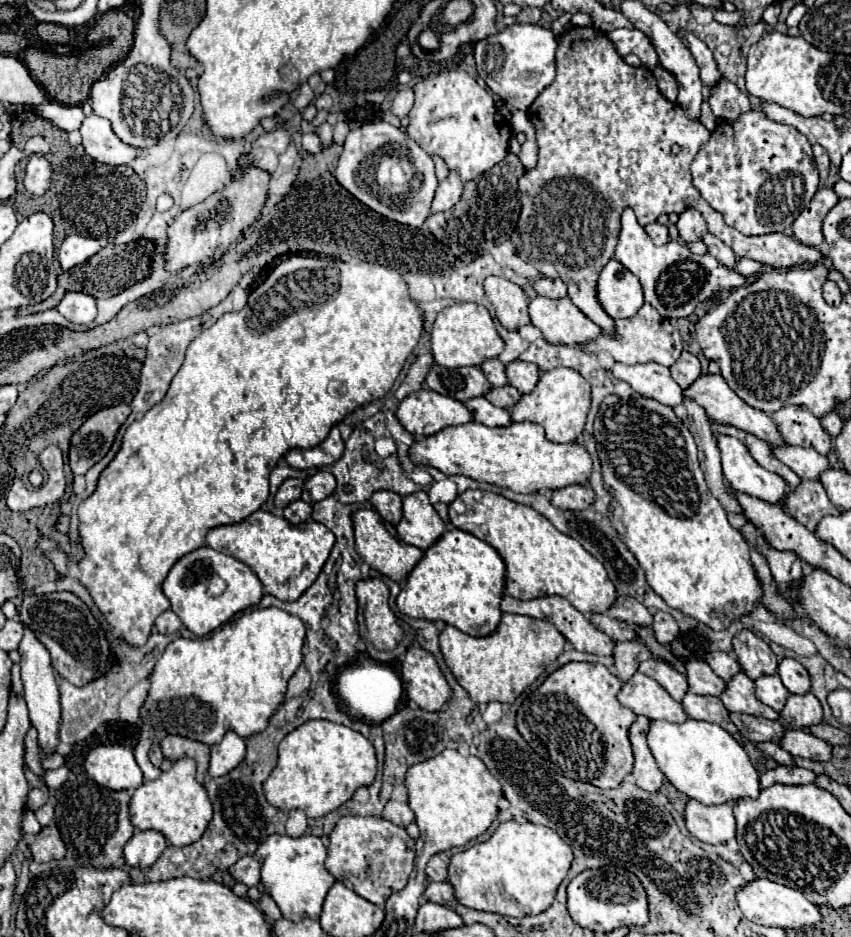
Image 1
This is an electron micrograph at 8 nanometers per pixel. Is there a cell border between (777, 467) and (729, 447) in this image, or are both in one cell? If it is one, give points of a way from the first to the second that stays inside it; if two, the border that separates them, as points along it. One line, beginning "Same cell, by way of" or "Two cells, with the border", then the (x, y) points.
Two cells, with the border (716, 436), (725, 434), (738, 438), (748, 448), (752, 458), (762, 468), (766, 468), (766, 470), (781, 476), (787, 482), (788, 488)

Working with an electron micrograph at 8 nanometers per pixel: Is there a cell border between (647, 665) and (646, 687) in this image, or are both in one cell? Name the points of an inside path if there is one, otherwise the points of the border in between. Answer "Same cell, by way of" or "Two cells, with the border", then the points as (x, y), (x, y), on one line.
Two cells, with the border (638, 671), (656, 680), (656, 682), (660, 684), (660, 686), (664, 688), (664, 690), (668, 692), (668, 694), (674, 700), (681, 702)

